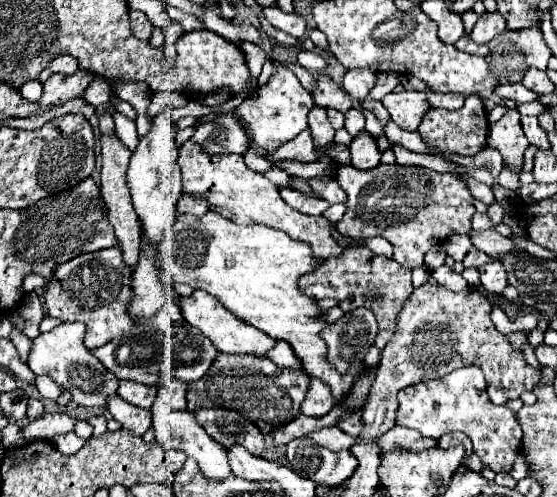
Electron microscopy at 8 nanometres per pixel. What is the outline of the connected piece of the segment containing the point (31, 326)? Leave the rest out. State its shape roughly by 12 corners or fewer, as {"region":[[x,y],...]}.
{"region":[[35,292],[19,306],[25,318],[25,336],[37,338],[43,308]]}

